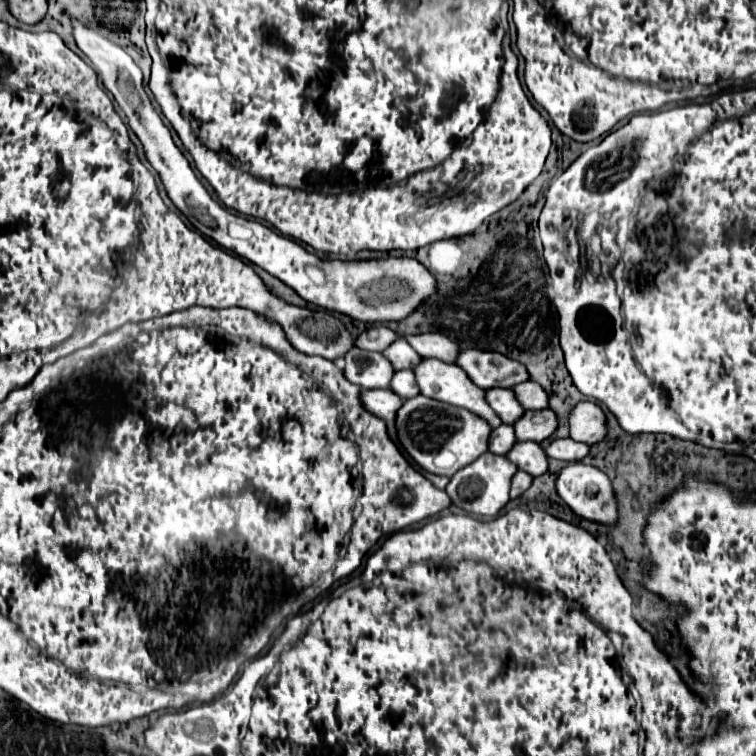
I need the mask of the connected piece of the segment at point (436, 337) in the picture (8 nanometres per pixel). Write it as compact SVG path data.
M440 333L412 335L406 339L414 347L414 351L418 351L418 355L422 355L422 357L436 357L440 361L454 363L460 353L460 347L454 341L450 341L446 335L440 335Z

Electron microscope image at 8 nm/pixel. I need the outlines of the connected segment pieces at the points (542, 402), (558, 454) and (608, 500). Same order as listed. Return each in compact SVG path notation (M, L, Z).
M536 381L520 383L518 387L512 387L518 395L518 401L526 409L546 409L550 403L550 395L544 391L544 387Z
M556 439L548 449L548 457L562 461L582 461L590 453L590 445L574 441L574 439Z
M570 463L568 467L564 467L560 471L558 481L556 481L556 491L570 505L570 509L576 515L580 515L588 521L610 525L610 527L614 523L618 523L618 501L616 501L608 475L602 473L600 469L596 469L592 465L584 465L584 463Z

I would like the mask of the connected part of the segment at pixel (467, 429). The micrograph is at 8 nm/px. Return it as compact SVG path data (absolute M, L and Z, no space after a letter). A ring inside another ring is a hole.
M416 395L406 399L398 411L396 419L398 439L408 451L408 455L426 471L434 475L452 477L456 471L478 459L482 453L488 451L488 437L492 427L478 415L454 407L426 395Z

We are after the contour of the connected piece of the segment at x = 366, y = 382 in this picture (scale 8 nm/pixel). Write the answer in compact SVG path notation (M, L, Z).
M354 347L344 357L344 375L364 389L390 389L394 367L382 353L370 353Z

